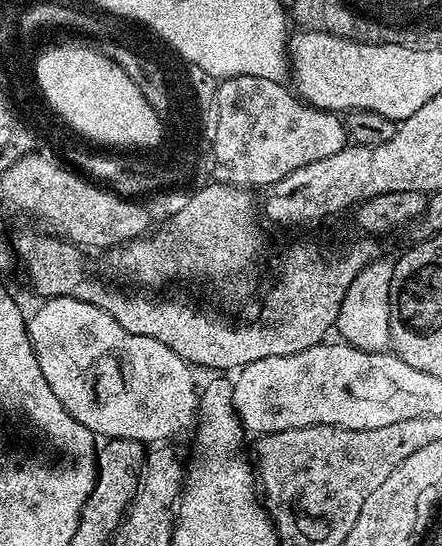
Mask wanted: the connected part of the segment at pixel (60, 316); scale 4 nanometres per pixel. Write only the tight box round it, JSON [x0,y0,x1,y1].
[27,295,199,445]

